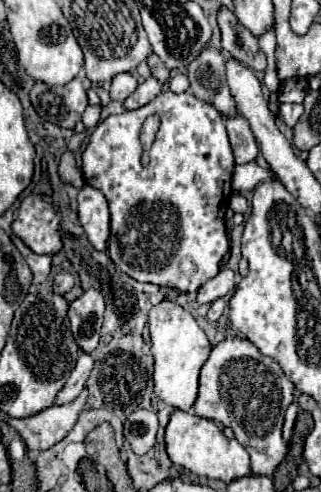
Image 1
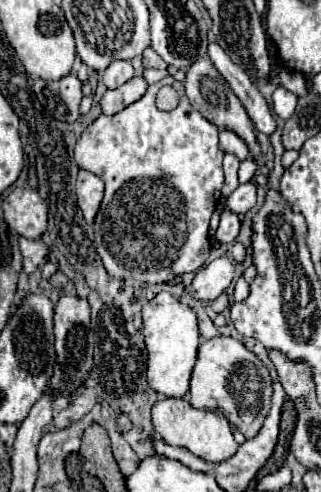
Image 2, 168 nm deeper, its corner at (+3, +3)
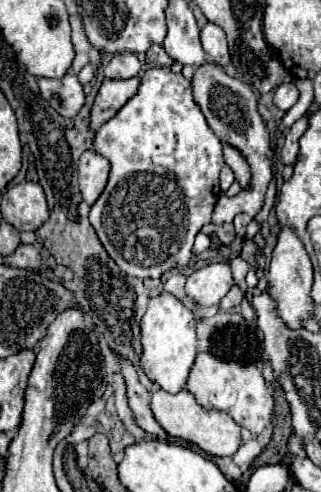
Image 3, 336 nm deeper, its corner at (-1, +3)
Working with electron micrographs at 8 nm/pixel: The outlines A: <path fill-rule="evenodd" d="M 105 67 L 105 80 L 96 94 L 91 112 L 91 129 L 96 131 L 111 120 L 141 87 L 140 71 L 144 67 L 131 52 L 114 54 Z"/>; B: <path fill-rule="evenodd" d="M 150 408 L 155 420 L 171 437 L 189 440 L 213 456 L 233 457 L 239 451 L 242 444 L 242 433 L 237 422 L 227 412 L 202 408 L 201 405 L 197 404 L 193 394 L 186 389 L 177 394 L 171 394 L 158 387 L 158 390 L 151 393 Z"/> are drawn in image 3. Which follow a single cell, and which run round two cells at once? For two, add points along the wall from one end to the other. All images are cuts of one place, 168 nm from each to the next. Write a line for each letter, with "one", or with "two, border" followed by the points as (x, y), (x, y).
A: two, border (139, 75), (120, 79), (106, 77)
B: one

